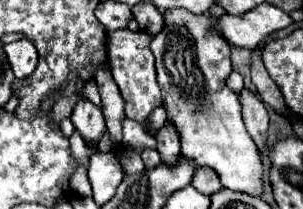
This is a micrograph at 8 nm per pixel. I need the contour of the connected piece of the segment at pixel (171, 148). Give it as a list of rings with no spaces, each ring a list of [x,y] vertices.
[[[165,124],[159,132],[157,132],[157,152],[161,154],[163,164],[177,164],[179,160],[179,136],[177,132],[171,128],[171,124]]]

